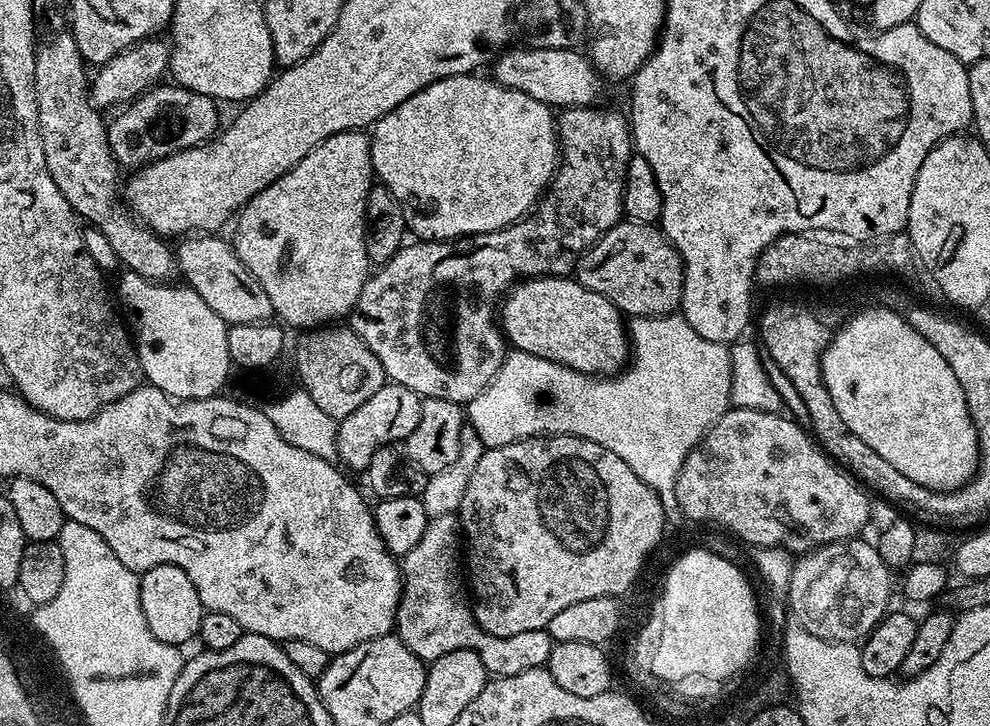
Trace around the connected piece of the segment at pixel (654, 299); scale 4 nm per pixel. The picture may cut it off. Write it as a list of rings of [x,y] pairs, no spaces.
[[[625,219],[606,230],[585,252],[580,253],[574,279],[582,286],[602,294],[625,317],[670,316],[679,309],[684,289],[684,263],[676,247],[656,224],[636,224]]]

